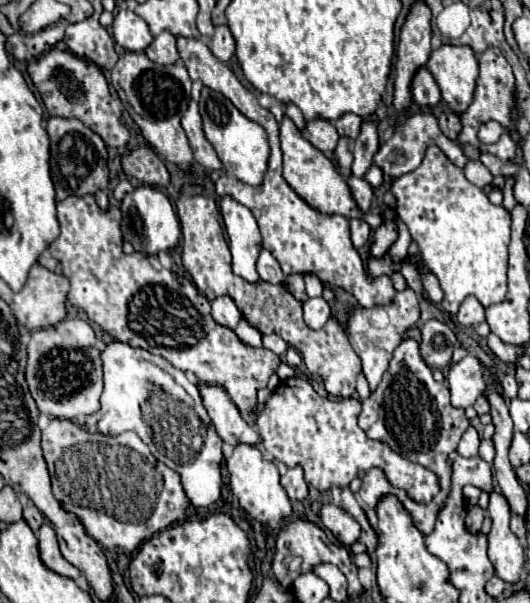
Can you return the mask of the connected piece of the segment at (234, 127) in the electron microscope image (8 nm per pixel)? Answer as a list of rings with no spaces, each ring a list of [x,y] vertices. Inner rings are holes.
[[[202,88],[200,96],[200,114],[204,120],[204,134],[208,142],[214,146],[224,170],[236,176],[244,184],[260,186],[270,158],[268,138],[262,126],[248,120],[228,98],[222,98],[222,94],[206,88]]]

